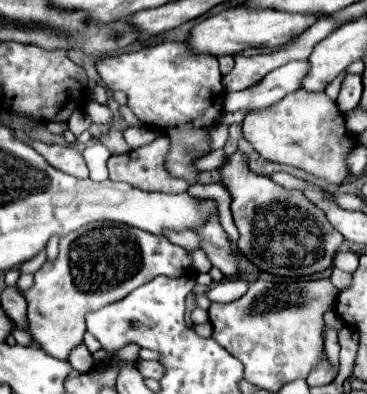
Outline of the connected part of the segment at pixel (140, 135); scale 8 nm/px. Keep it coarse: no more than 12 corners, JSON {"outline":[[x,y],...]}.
{"outline":[[128,127],[124,139],[130,149],[144,147],[166,135],[149,127]]}

